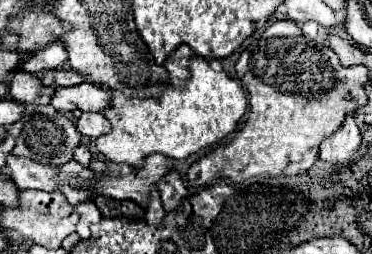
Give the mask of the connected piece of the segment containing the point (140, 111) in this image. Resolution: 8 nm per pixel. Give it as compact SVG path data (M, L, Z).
M193 55L189 59L189 73L191 77L183 89L169 83L147 85L148 93L154 88L161 89L159 97L126 96L115 91L111 105L103 109L103 115L111 123L111 133L95 139L97 151L109 161L141 167L143 159L153 153L185 159L191 153L221 143L231 131L235 131L239 119L247 111L245 91L225 71L213 71L209 61L201 55Z

